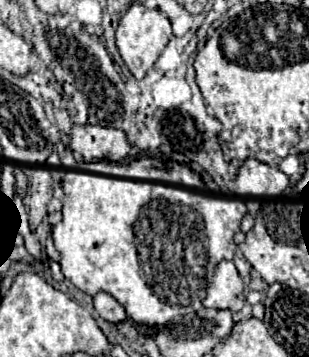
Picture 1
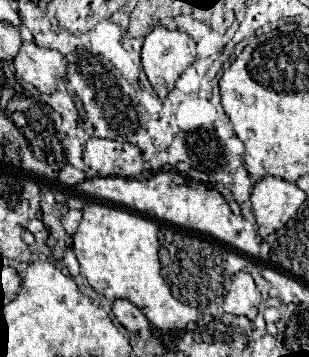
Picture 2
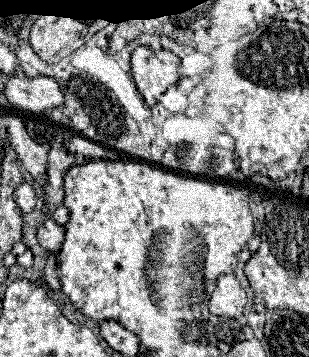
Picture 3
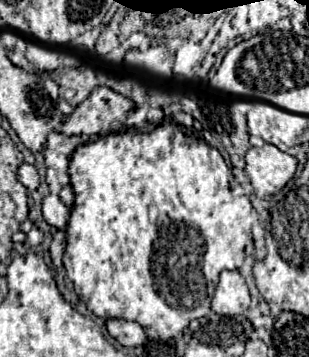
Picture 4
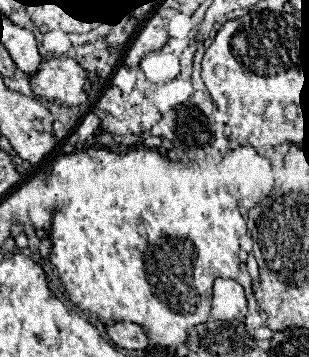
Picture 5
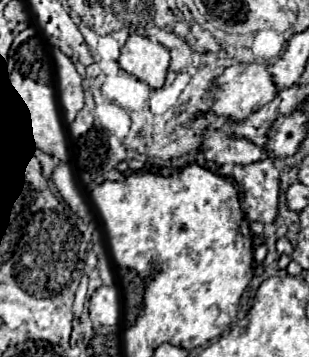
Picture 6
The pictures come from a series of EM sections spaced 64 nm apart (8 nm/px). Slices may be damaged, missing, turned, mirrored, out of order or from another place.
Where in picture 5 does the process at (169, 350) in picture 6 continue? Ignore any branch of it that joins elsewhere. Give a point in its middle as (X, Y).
(130, 337)

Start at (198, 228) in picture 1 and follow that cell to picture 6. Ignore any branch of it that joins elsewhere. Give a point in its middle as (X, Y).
(174, 247)

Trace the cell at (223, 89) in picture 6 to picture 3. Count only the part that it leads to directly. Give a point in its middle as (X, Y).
(34, 97)

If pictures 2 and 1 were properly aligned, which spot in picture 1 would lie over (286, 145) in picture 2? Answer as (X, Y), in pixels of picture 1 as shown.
(266, 124)

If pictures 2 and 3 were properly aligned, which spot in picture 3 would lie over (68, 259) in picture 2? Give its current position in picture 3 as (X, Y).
(49, 281)

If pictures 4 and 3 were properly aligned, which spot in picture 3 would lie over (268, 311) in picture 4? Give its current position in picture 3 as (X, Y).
(266, 313)

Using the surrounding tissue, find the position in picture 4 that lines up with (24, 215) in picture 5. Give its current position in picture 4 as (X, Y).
(38, 210)

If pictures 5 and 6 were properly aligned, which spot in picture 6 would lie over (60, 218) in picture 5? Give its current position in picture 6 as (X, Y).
(242, 243)

